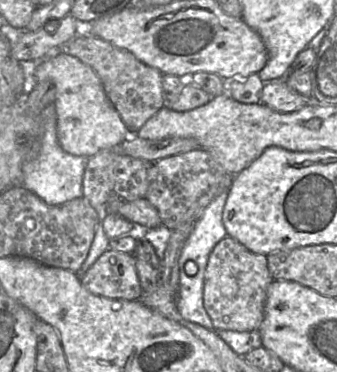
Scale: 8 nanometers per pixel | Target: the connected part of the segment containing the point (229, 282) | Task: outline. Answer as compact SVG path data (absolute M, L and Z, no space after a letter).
M231 237L218 242L209 255L204 273L203 304L215 331L258 331L264 319L267 289L274 281L267 256L256 254Z

